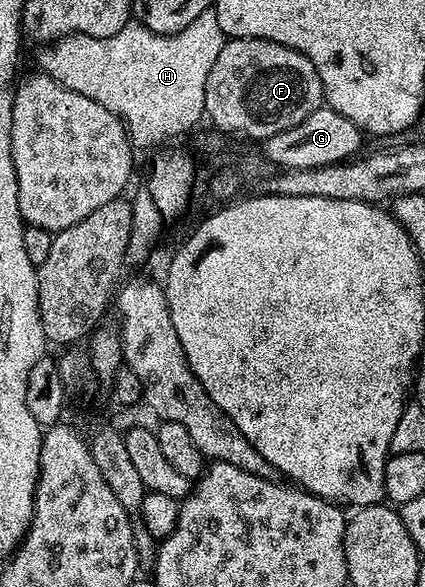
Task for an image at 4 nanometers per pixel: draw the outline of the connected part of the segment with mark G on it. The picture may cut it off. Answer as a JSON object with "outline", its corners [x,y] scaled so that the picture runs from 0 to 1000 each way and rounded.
{"outline":[[[769,184],[729,191],[711,211],[680,221],[654,225],[645,232],[619,237],[616,261],[633,278],[668,290],[708,290],[711,286],[748,286],[767,279],[821,274],[840,261],[852,225],[814,198]]]}

